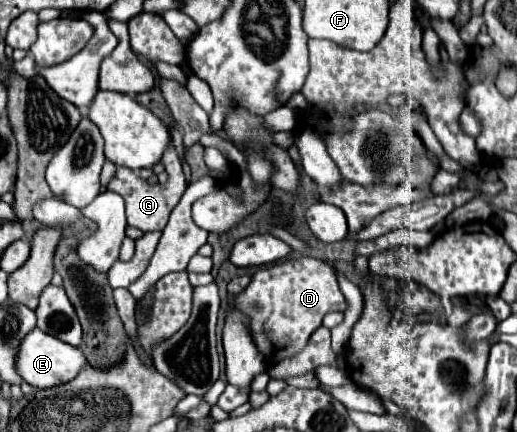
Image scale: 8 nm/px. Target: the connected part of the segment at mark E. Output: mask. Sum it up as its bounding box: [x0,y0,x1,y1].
[16,329,88,389]

